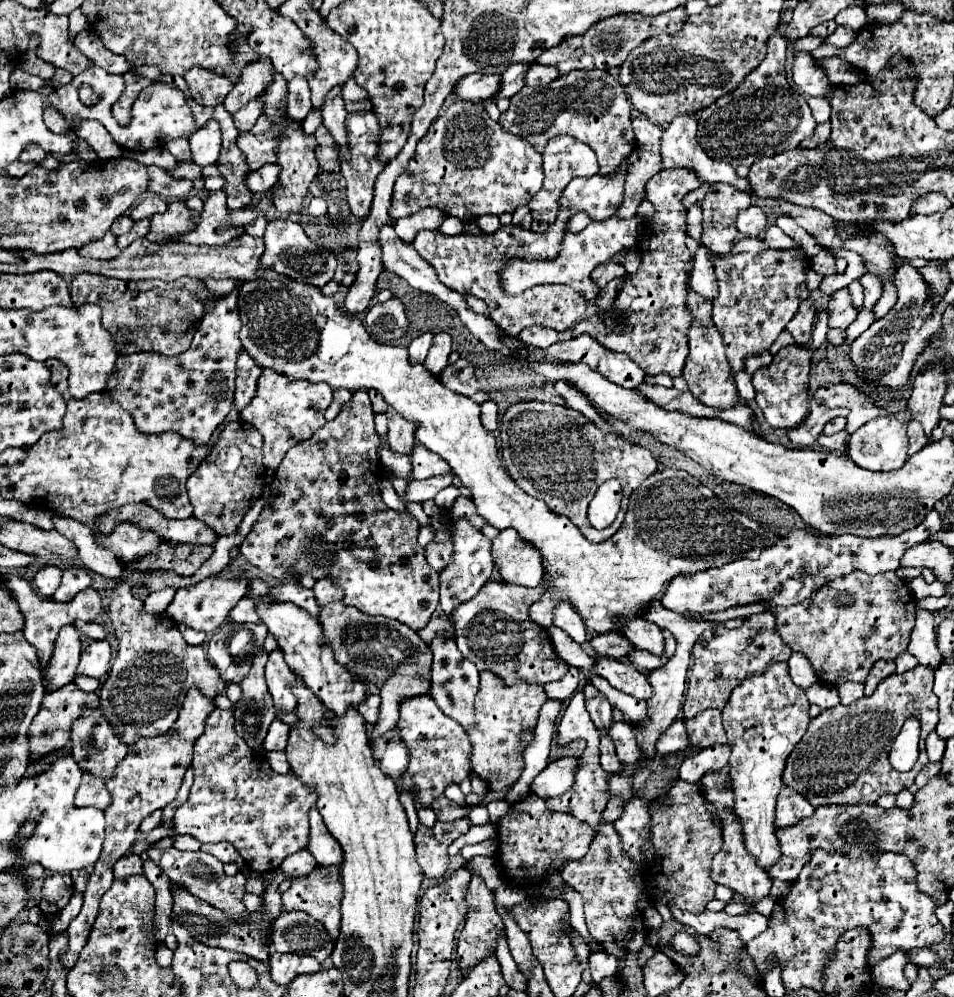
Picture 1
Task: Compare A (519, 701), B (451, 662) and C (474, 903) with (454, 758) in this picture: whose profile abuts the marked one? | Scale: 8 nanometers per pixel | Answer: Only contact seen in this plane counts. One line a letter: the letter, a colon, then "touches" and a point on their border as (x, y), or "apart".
A: touches (471, 749)
B: touches (445, 713)
C: apart

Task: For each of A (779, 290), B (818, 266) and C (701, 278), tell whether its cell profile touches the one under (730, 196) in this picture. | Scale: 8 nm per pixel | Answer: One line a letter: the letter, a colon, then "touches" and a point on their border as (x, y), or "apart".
A: touches (729, 250)
B: apart
C: touches (707, 248)

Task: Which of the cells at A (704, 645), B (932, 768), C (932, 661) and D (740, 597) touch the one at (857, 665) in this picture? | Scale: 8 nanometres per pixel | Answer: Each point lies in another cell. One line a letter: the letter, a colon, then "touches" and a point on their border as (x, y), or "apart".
A: touches (782, 637)
B: apart
C: touches (912, 629)
D: touches (830, 581)

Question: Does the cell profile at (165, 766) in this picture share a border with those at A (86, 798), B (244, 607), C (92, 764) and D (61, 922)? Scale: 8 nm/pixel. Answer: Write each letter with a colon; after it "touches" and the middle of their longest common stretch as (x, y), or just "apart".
A: touches (110, 796)
B: apart
C: touches (117, 765)
D: touches (78, 913)

